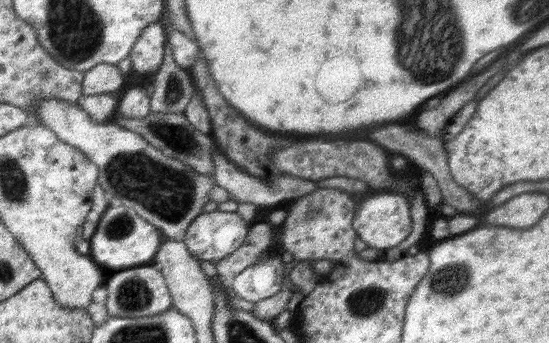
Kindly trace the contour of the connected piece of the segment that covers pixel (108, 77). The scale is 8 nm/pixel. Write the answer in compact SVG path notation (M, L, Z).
M99 64L83 73L82 95L115 92L123 83L123 74L116 65Z

